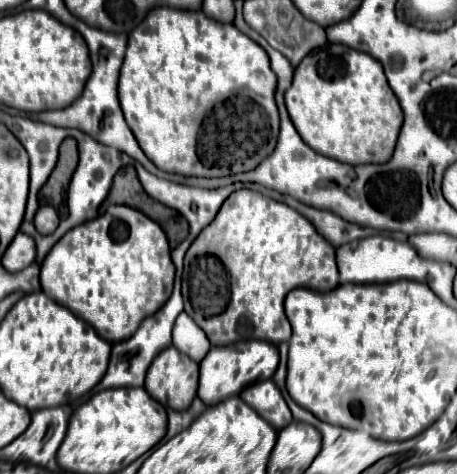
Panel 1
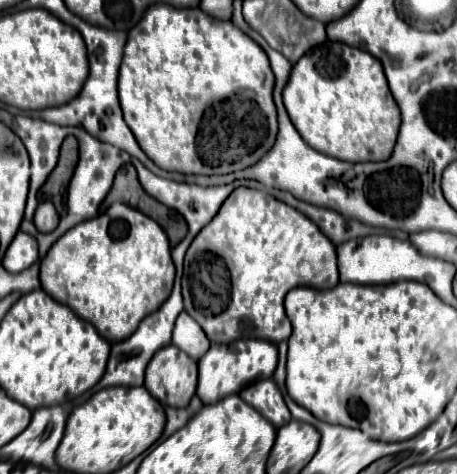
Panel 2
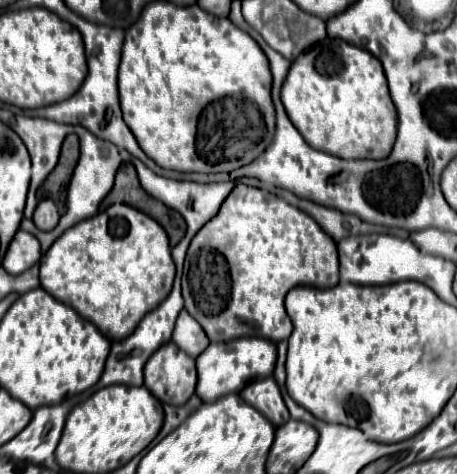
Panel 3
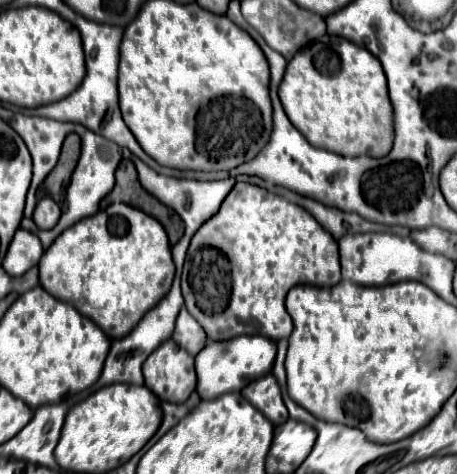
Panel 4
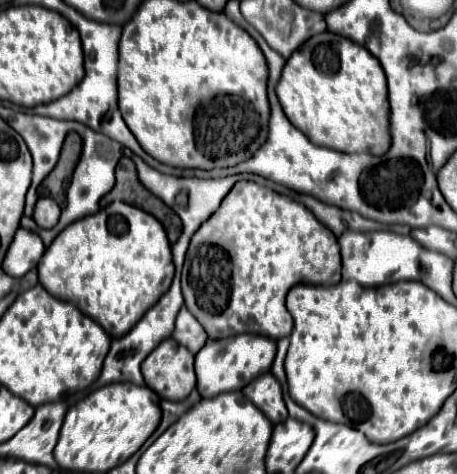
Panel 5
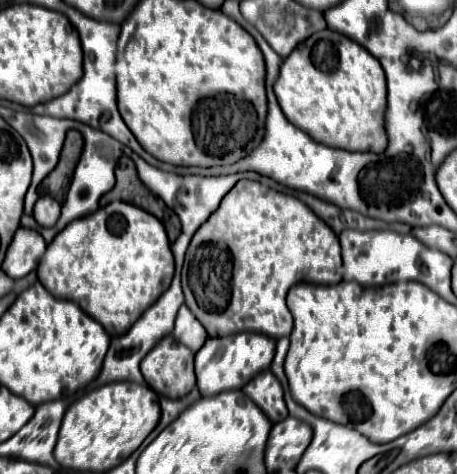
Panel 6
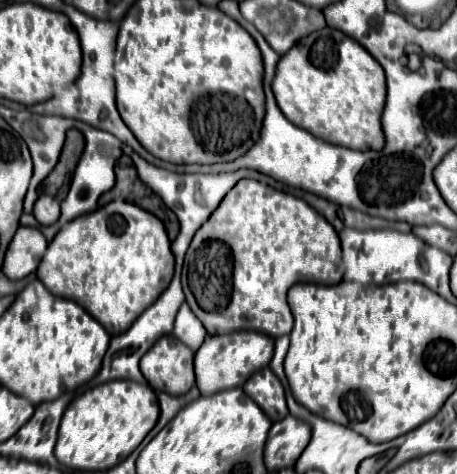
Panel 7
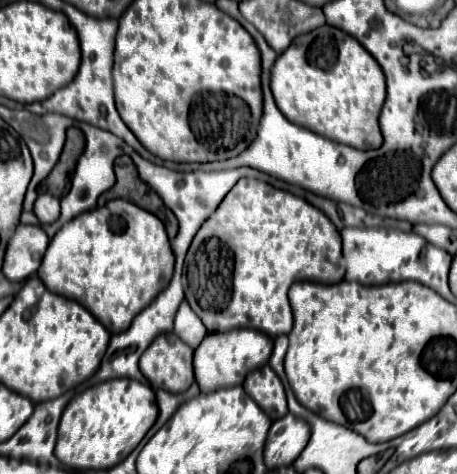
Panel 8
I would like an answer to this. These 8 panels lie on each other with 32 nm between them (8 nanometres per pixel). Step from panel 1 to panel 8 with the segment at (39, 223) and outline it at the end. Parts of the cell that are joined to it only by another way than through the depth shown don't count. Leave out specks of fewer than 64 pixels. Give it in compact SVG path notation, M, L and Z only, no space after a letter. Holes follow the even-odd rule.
M50 194L38 196L34 204L34 214L42 224L52 224L60 216L60 200Z

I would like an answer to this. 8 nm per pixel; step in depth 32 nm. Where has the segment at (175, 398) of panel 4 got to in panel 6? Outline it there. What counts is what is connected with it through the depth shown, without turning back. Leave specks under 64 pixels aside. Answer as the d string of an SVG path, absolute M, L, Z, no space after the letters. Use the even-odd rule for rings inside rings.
M166 336L152 352L148 352L140 366L146 384L160 396L172 400L184 398L196 386L194 354L172 336Z

